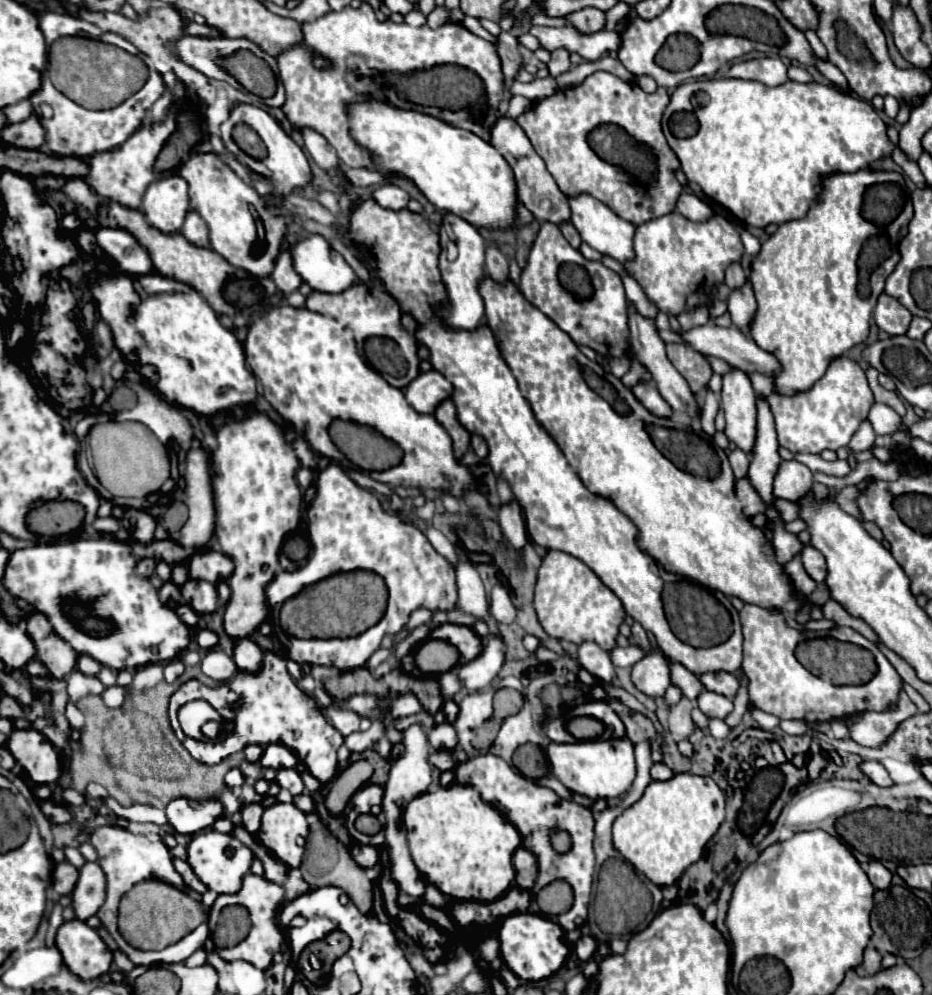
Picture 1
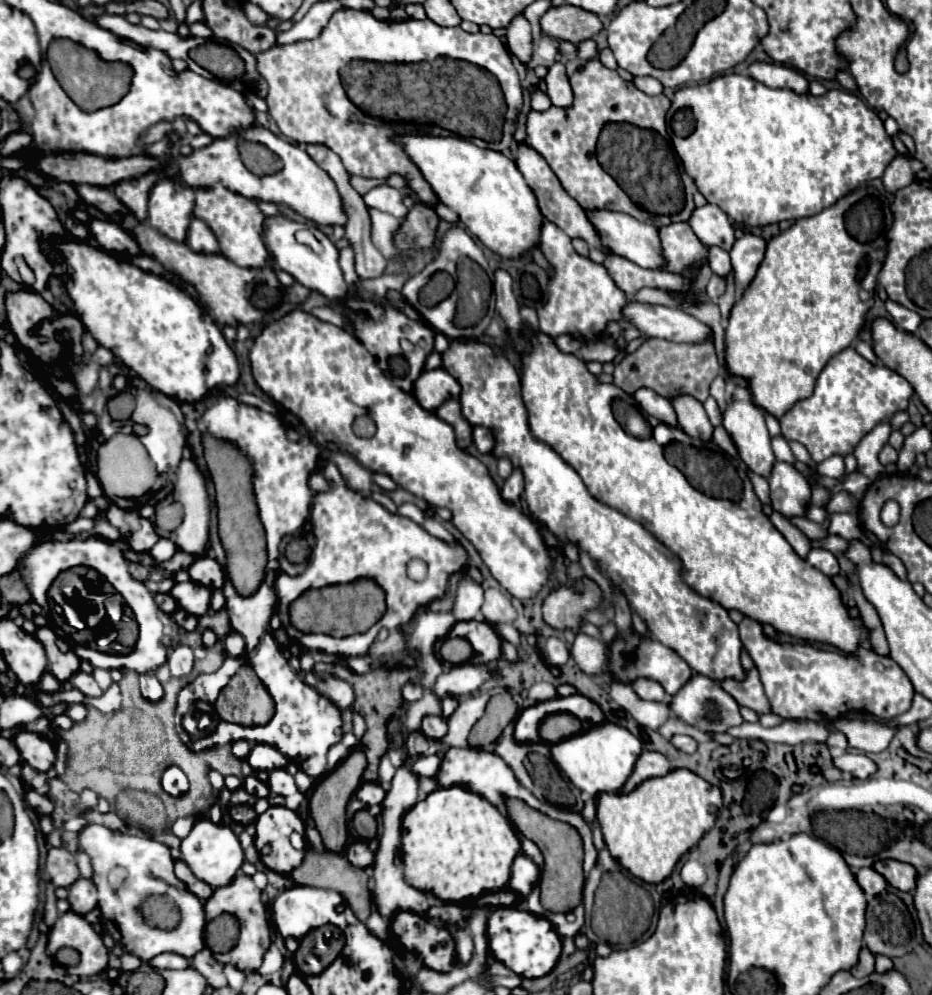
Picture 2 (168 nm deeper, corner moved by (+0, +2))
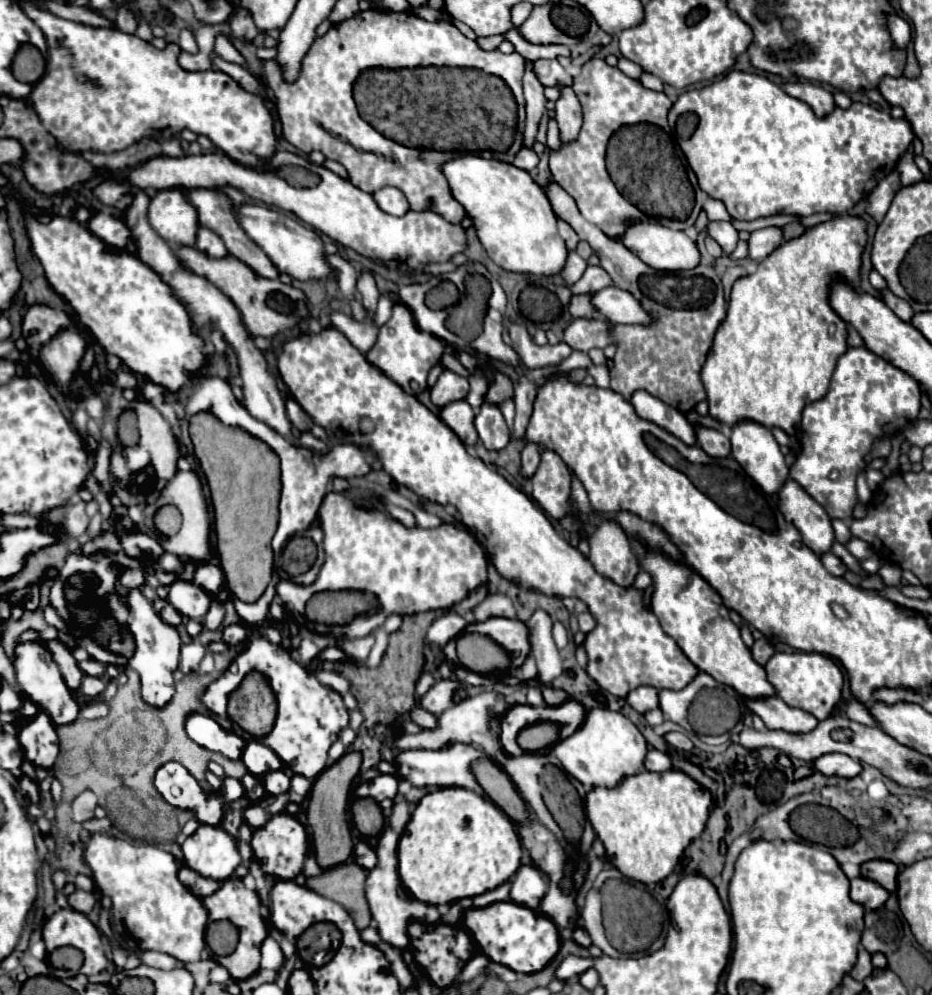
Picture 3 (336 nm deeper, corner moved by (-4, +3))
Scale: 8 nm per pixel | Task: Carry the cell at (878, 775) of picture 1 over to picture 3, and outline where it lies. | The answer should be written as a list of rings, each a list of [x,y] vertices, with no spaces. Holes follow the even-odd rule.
[[[825,754],[813,762],[813,768],[825,776],[855,778],[863,772],[863,766],[845,754]]]

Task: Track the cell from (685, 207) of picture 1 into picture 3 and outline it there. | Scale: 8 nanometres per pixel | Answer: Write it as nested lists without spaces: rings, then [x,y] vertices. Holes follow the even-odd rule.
[[[709,222],[707,234],[723,248],[723,252],[733,252],[737,246],[737,230],[731,222]]]

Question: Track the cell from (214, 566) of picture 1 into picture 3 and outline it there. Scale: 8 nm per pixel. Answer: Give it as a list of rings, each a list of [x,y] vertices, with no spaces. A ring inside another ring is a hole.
[[[201,562],[195,570],[193,582],[201,588],[205,588],[213,596],[221,596],[221,588],[225,584],[225,576],[217,564],[211,562]]]

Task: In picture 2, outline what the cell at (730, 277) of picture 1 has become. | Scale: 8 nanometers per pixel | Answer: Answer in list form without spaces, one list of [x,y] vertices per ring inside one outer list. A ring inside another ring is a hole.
[[[709,247],[707,257],[709,257],[709,267],[711,267],[711,271],[717,273],[717,275],[721,275],[721,277],[727,277],[727,273],[731,271],[729,253],[723,251],[721,247]]]

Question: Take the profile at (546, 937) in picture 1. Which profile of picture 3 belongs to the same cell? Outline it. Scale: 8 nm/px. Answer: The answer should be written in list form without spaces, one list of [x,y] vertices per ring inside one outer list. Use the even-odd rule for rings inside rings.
[[[495,902],[487,908],[469,908],[463,916],[463,924],[471,930],[473,938],[493,962],[509,966],[515,972],[529,974],[543,970],[557,956],[561,946],[559,930],[545,914],[513,902]]]

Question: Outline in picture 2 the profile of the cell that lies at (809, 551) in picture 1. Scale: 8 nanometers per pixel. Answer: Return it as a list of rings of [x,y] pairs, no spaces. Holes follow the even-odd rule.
[[[813,547],[811,553],[807,555],[807,561],[809,561],[815,569],[819,569],[823,575],[827,575],[827,577],[833,577],[833,575],[841,573],[841,567],[839,567],[839,563],[837,563],[837,557],[835,557],[831,551],[827,551],[827,549]]]

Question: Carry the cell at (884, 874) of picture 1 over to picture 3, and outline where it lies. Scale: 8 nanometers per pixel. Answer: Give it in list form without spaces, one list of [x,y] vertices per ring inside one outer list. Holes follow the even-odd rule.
[[[859,876],[851,880],[851,898],[865,908],[879,908],[889,898],[889,892],[881,888],[881,884]]]

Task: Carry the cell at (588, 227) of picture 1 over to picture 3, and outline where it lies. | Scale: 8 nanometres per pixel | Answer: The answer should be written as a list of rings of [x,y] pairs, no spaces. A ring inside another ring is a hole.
[[[635,222],[635,224],[627,226],[625,234],[621,234],[619,240],[633,254],[637,254],[647,266],[663,270],[663,272],[689,270],[699,264],[699,250],[697,250],[695,242],[685,232],[677,232],[677,230],[671,230],[671,228],[655,224],[655,222]]]

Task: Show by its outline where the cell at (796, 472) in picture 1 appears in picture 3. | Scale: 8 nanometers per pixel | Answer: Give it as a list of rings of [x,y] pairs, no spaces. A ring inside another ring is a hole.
[[[789,478],[777,492],[777,508],[785,522],[801,532],[803,542],[813,552],[825,554],[831,548],[835,540],[831,518],[795,480]]]

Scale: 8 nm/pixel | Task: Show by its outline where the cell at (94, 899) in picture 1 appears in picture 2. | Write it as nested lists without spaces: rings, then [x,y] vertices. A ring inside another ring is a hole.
[[[77,879],[69,887],[69,897],[67,901],[71,903],[71,909],[79,915],[87,915],[97,907],[97,887],[89,879]]]

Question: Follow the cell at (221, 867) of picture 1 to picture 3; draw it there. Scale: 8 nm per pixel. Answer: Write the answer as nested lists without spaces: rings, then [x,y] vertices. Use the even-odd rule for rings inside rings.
[[[201,824],[195,834],[191,834],[183,844],[185,864],[207,876],[215,882],[225,882],[233,876],[235,868],[241,864],[241,856],[235,840],[227,836],[197,836],[197,832],[205,832],[205,828],[213,828],[209,824]]]

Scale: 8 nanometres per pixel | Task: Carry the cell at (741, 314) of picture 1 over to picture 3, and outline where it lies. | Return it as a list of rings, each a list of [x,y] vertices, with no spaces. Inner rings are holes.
[[[763,228],[763,230],[755,230],[749,236],[749,258],[753,262],[763,260],[765,256],[769,256],[777,246],[783,244],[781,238],[781,228]]]

